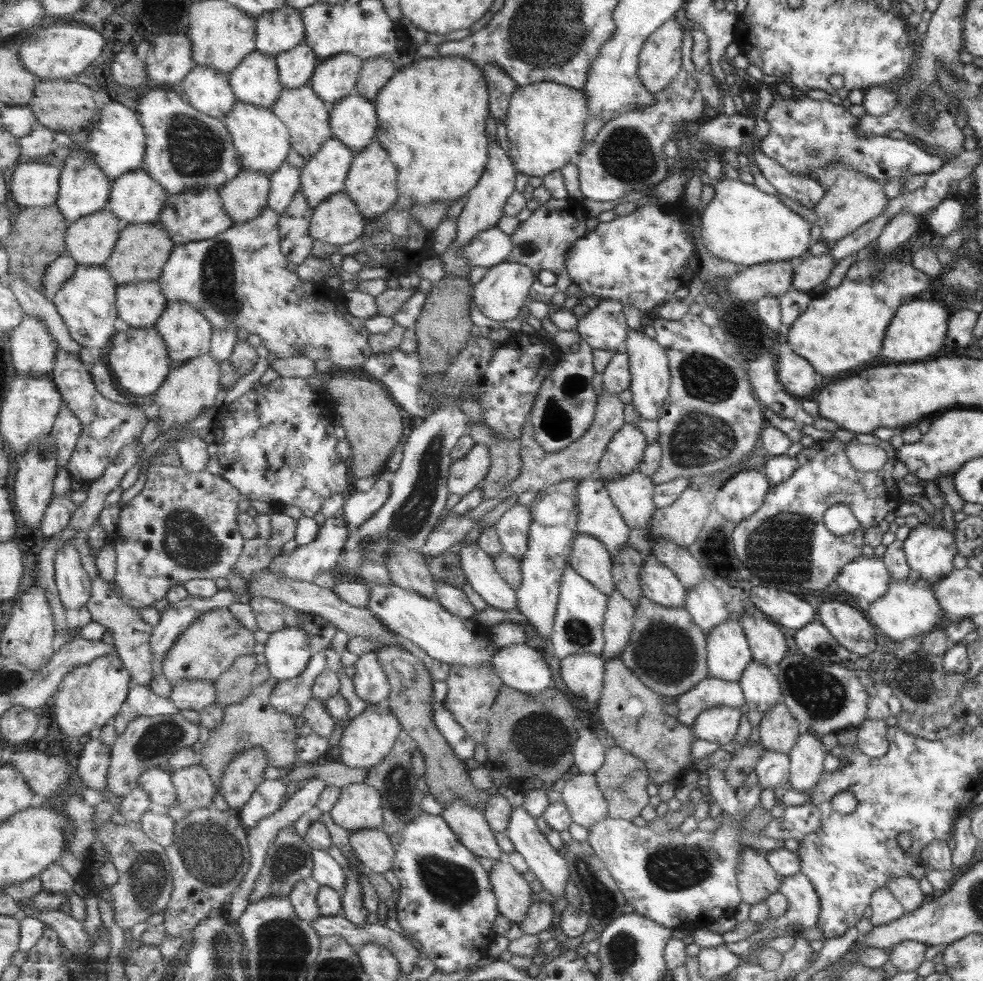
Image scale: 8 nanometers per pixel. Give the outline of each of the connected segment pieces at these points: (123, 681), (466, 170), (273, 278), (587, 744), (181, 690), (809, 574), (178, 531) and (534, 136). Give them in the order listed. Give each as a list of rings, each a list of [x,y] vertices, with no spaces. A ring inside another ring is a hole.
[[[117,654],[105,655],[73,669],[65,676],[55,694],[53,708],[58,728],[66,736],[83,736],[93,728],[105,726],[111,718],[125,708],[125,700],[132,689],[132,676],[122,658]]]
[[[461,56],[417,57],[399,67],[395,76],[379,92],[375,105],[380,118],[378,132],[381,132],[377,133],[376,138],[385,144],[387,150],[403,150],[399,146],[403,144],[413,152],[413,162],[401,168],[401,178],[397,184],[399,196],[411,200],[413,205],[445,204],[454,203],[472,192],[484,176],[490,157],[490,139],[487,137],[490,94],[481,67]]]
[[[271,207],[265,208],[257,218],[247,222],[238,222],[231,228],[228,228],[224,233],[218,234],[215,238],[210,238],[204,241],[188,242],[185,244],[177,244],[173,249],[171,258],[165,263],[162,277],[159,284],[162,286],[162,291],[169,301],[185,301],[195,305],[205,316],[212,322],[215,329],[224,329],[233,327],[236,331],[239,328],[247,331],[248,334],[257,334],[262,338],[262,342],[267,346],[269,354],[273,354],[279,358],[289,357],[307,357],[313,361],[330,360],[333,362],[336,371],[360,371],[370,356],[374,353],[369,346],[369,332],[365,326],[363,318],[357,318],[349,312],[342,291],[333,289],[326,284],[319,284],[303,280],[296,271],[287,270],[289,259],[283,254],[281,244],[279,244],[279,216],[280,214]]]
[[[579,726],[581,738],[577,739],[574,748],[576,766],[581,773],[596,774],[606,759],[606,748],[595,733]]]
[[[185,679],[176,684],[170,698],[180,709],[202,711],[216,704],[216,686],[211,681]]]
[[[816,438],[813,445],[801,449],[794,457],[797,469],[784,482],[769,486],[760,507],[751,517],[739,521],[731,534],[733,550],[743,566],[760,578],[766,586],[777,588],[807,588],[807,590],[823,590],[828,582],[834,580],[837,573],[848,562],[861,555],[864,545],[863,532],[866,528],[875,527],[883,520],[887,512],[896,512],[901,502],[901,496],[896,487],[896,480],[891,476],[896,464],[895,449],[890,442],[881,440],[881,448],[885,451],[887,460],[880,470],[871,470],[869,473],[861,473],[861,470],[853,469],[846,458],[844,448],[854,439],[843,444],[839,440],[830,439],[821,441]],[[834,504],[844,504],[860,524],[853,532],[847,535],[833,535],[822,521],[824,512]]]
[[[163,464],[150,466],[146,474],[146,483],[142,491],[135,495],[128,503],[121,508],[118,517],[118,524],[115,532],[119,535],[115,538],[114,550],[116,552],[116,575],[112,582],[117,584],[122,592],[121,598],[133,606],[133,608],[147,608],[153,606],[157,600],[166,598],[168,590],[173,586],[184,585],[189,580],[204,578],[215,580],[215,578],[229,578],[233,572],[232,569],[240,560],[241,553],[244,552],[244,543],[246,540],[240,532],[240,526],[237,520],[240,518],[239,502],[245,499],[244,494],[229,479],[221,475],[215,475],[211,472],[193,472],[186,470],[182,466],[163,466]]]
[[[549,81],[519,86],[513,93],[506,118],[510,154],[517,170],[527,176],[544,178],[574,162],[582,152],[589,117],[588,96],[583,91]]]

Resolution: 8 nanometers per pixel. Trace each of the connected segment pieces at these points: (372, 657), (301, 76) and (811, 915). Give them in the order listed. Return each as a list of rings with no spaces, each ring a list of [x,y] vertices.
[[[377,651],[362,654],[355,668],[353,683],[356,693],[370,704],[386,703],[392,686],[379,662]]]
[[[305,42],[275,58],[280,70],[280,81],[285,88],[301,88],[310,85],[319,65],[317,54]]]
[[[797,873],[789,877],[783,877],[778,892],[787,899],[787,912],[785,912],[781,918],[775,918],[775,920],[767,922],[767,905],[764,902],[751,905],[748,920],[755,925],[759,925],[759,932],[753,934],[753,936],[749,936],[749,938],[745,938],[745,940],[739,940],[736,943],[731,942],[723,944],[731,954],[735,954],[739,958],[743,952],[748,951],[749,947],[753,945],[753,943],[757,943],[759,939],[765,939],[765,942],[768,942],[777,937],[793,937],[793,933],[797,933],[797,931],[805,931],[805,929],[815,927],[815,921],[817,921],[819,915],[820,905],[817,893],[815,893],[813,886],[809,883],[809,879],[807,879],[805,875]]]

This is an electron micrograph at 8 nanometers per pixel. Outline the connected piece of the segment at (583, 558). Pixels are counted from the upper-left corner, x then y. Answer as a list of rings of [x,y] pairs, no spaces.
[[[579,534],[573,544],[571,564],[601,592],[608,596],[614,593],[616,581],[612,573],[612,554],[601,540],[589,534]]]

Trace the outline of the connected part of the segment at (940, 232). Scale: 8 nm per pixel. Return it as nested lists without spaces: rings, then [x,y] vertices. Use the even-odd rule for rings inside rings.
[[[945,198],[935,208],[928,211],[922,219],[936,232],[938,238],[942,238],[963,226],[962,210],[963,208],[955,198]]]

